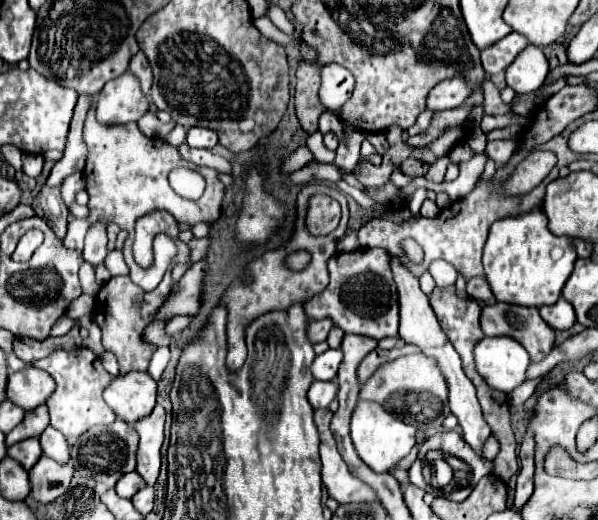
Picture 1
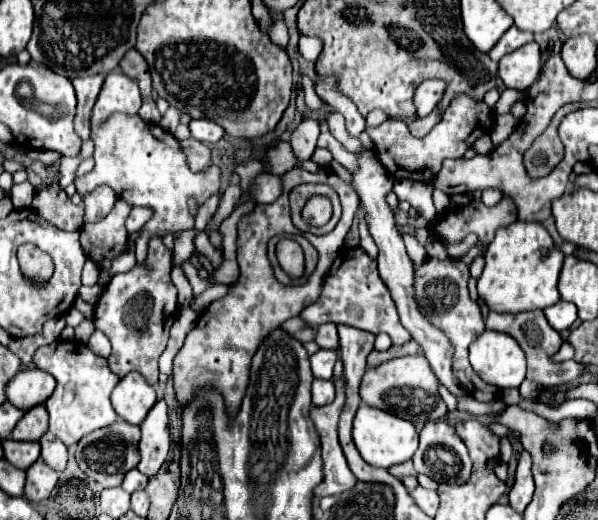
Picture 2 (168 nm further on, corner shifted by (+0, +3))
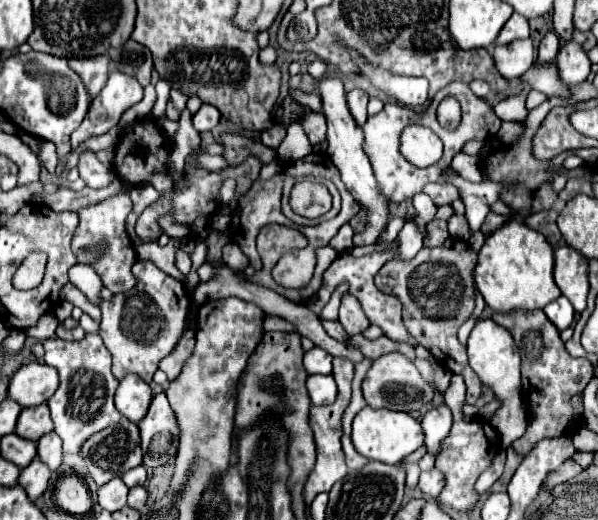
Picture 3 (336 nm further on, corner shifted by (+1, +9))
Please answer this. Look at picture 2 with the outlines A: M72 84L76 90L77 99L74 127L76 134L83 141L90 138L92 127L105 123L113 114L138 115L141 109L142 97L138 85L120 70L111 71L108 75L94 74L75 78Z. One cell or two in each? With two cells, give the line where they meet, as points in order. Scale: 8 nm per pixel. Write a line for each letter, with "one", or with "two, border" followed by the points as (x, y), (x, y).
A: two, border (106, 75), (92, 107), (89, 119), (89, 123), (92, 126)

